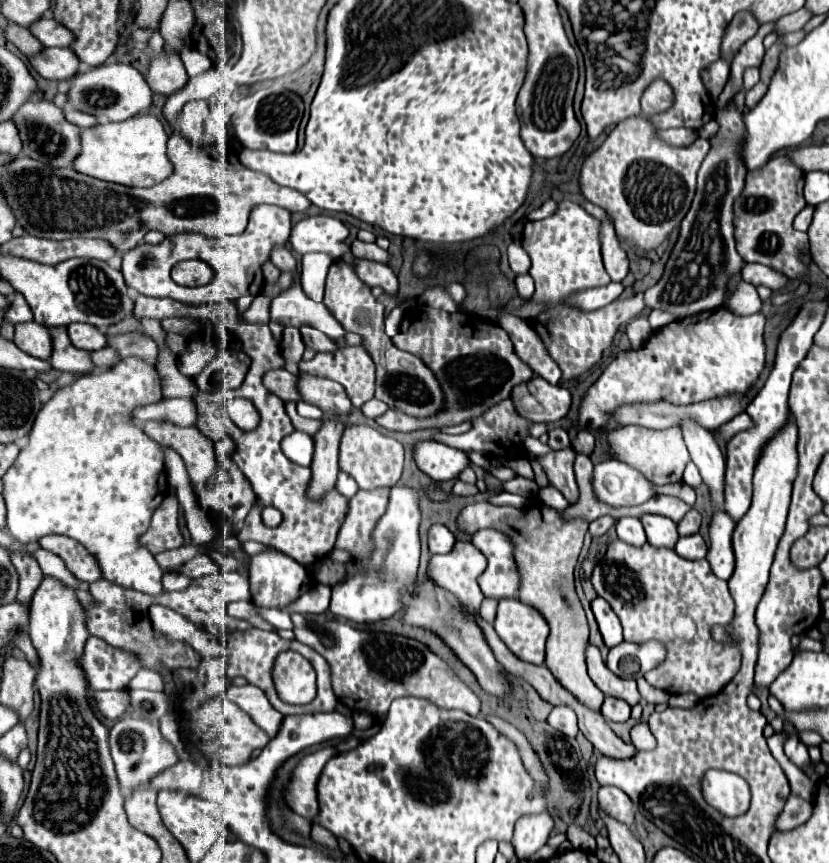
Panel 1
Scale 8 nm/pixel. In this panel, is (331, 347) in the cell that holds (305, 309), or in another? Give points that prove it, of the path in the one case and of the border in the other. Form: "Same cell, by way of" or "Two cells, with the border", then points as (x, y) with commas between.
Two cells, with the border (299, 328), (309, 325), (327, 335), (339, 346)

